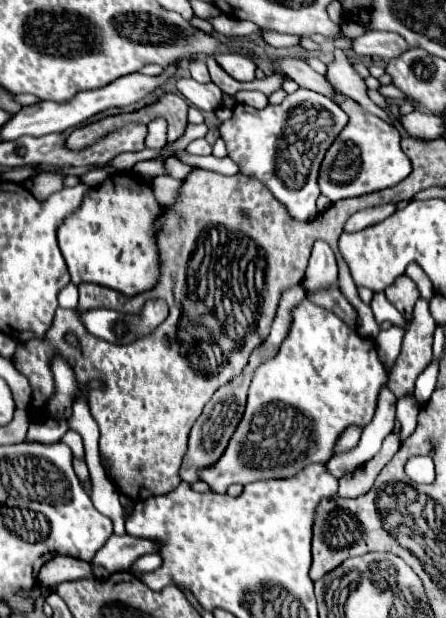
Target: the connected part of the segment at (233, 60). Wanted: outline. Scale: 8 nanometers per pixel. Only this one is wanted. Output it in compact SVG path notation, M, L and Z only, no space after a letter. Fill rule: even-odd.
M221 53L215 57L215 61L219 63L219 67L223 71L227 71L237 81L253 81L255 79L255 63L245 55Z

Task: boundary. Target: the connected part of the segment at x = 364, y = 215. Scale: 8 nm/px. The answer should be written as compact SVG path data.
M389 203L389 205L377 205L377 207L371 207L371 209L365 209L365 211L357 211L355 215L351 215L347 219L345 231L347 233L355 233L355 231L361 231L365 227L377 225L383 219L387 219L391 213L395 213L395 209L397 209L397 205Z

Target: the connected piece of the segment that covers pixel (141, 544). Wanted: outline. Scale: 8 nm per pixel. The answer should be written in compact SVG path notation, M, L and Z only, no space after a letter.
M111 535L109 541L97 551L91 563L103 565L111 573L129 571L129 567L147 553L159 553L161 543L151 539L139 539L133 535Z

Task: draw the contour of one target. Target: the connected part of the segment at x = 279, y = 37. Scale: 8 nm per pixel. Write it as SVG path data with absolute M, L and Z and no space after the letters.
M269 30L262 31L261 36L267 44L277 48L298 45L301 39L299 36L281 34Z

